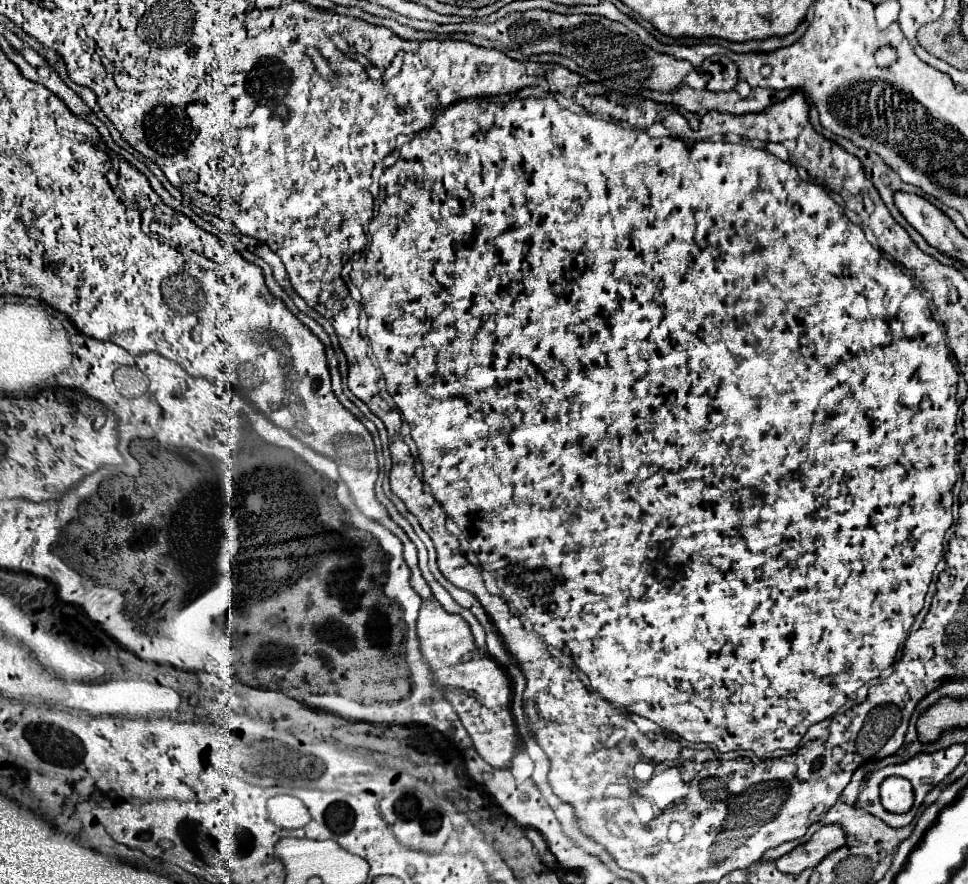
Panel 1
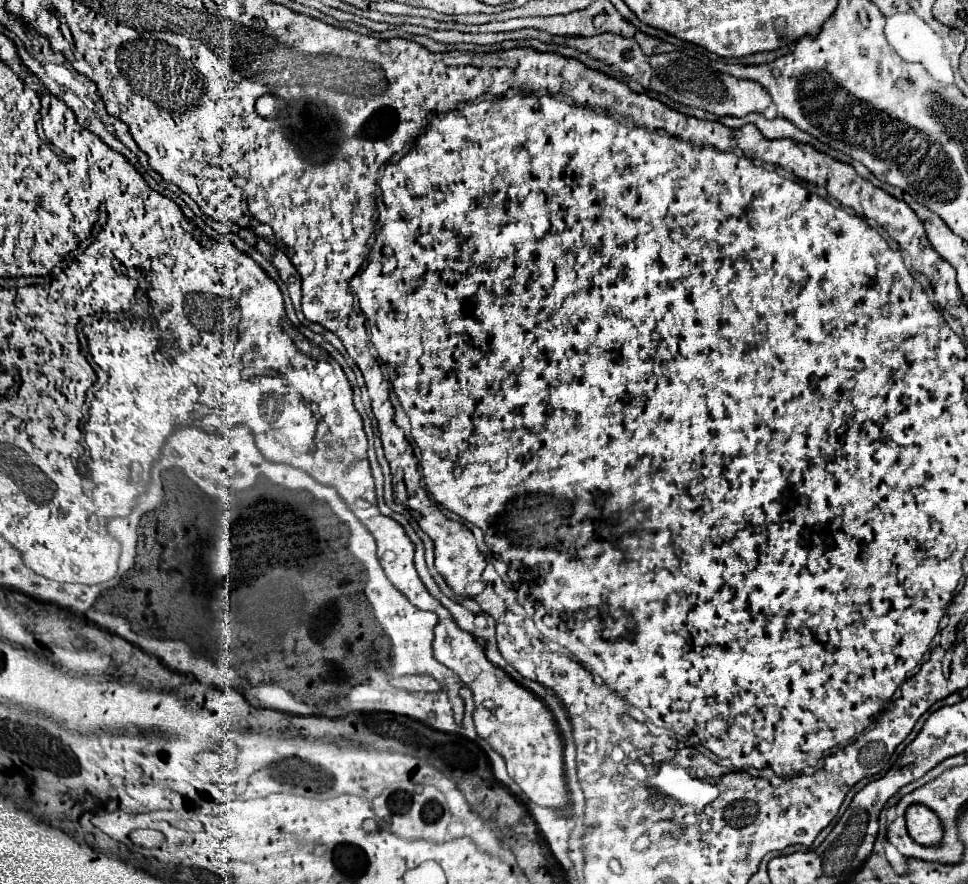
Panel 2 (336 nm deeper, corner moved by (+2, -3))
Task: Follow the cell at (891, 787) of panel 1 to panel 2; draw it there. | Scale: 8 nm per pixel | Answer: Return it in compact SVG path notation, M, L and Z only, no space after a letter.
M912 806L906 812L908 834L922 846L936 846L942 840L942 822L938 820L936 812L926 806Z

